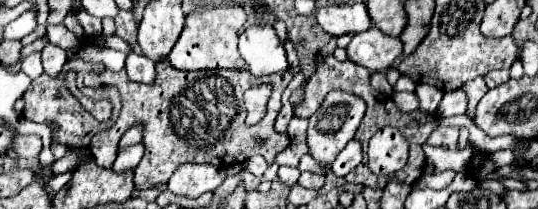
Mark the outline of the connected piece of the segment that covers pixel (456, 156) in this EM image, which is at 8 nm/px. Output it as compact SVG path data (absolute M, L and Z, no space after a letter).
M424 144L424 154L426 158L432 160L434 168L438 172L446 172L446 170L454 170L456 174L458 172L464 172L470 158L472 158L472 150L466 148L466 150L444 150L444 148L430 148Z

